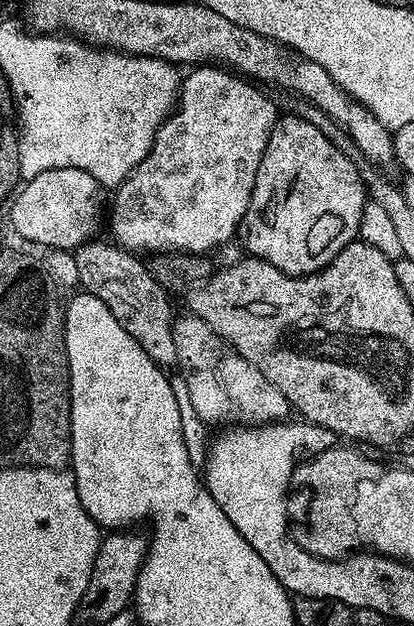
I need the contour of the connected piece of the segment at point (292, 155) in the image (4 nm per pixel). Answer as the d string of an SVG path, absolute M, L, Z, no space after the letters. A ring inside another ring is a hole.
M289 114L280 115L269 134L251 197L254 205L266 207L270 216L265 232L268 242L262 255L269 264L288 272L290 276L308 276L333 262L333 258L337 258L337 254L341 254L341 250L345 250L345 246L358 237L365 187L354 159L339 149L317 126L296 114Z

